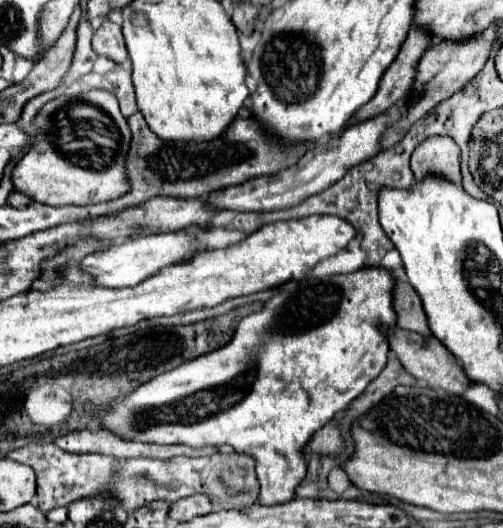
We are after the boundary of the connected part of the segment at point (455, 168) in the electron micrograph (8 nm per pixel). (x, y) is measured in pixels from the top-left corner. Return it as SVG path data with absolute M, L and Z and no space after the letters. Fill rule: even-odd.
M432 136L424 140L412 156L412 172L416 180L438 174L460 184L460 148L450 136Z

